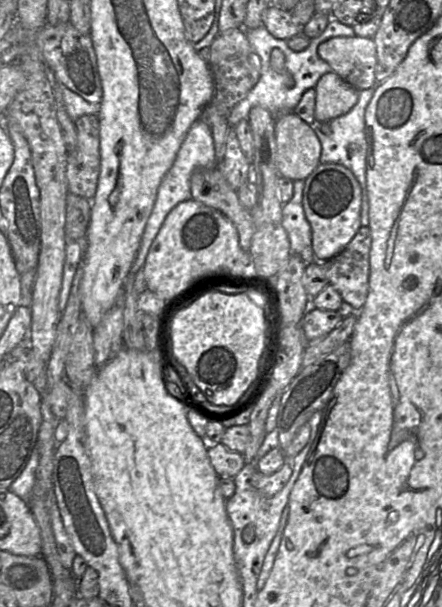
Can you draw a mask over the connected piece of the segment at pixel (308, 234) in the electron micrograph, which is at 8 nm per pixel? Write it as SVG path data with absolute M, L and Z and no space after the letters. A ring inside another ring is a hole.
M294 180L292 198L282 207L282 226L287 232L291 255L299 256L309 265L315 261L312 232L303 209L302 199L305 180Z

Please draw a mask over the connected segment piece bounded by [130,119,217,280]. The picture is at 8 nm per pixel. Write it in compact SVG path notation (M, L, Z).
M198 119L190 127L172 167L165 174L159 185L154 207L147 221L140 247L130 270L130 274L134 277L134 280L138 270L144 266L149 248L169 212L180 202L192 199L191 175L193 171L198 167L215 168L216 165L217 160L211 128L204 121Z

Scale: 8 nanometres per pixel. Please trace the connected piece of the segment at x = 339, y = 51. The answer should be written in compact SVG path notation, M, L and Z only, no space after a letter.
M334 37L318 47L318 55L344 81L357 90L377 84L376 45L372 38Z

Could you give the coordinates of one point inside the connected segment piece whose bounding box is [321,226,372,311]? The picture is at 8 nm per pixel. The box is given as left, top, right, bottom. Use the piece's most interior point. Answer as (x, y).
(348, 272)

